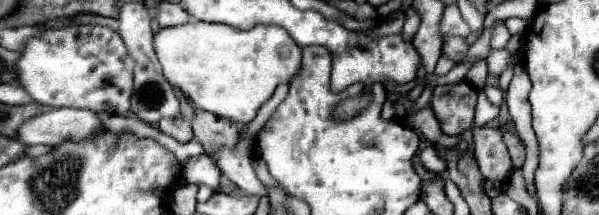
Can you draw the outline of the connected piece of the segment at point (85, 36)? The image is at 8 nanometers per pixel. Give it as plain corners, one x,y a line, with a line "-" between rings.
81,25
49,29
25,45
19,59
19,85
35,103
49,105
53,109
75,107
91,109
95,113
105,111
109,115
127,115
129,97
133,93
133,73
129,65
133,63
123,41
109,27

